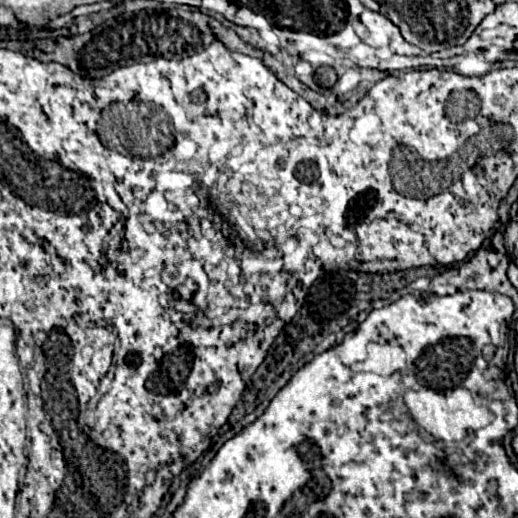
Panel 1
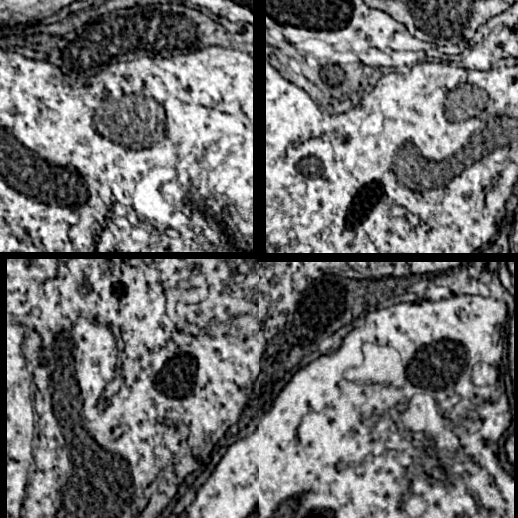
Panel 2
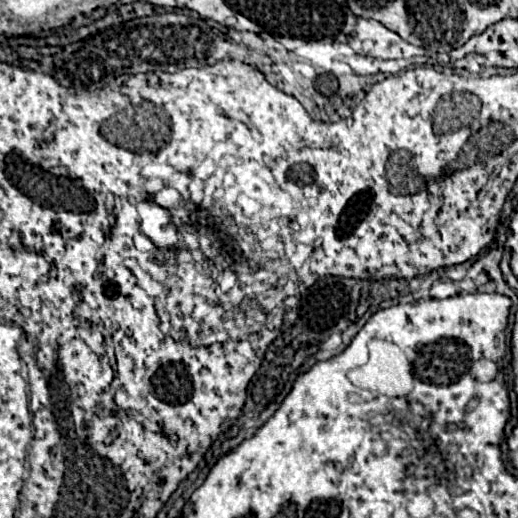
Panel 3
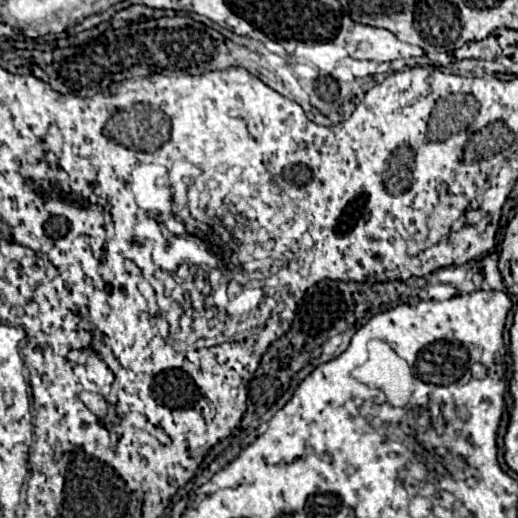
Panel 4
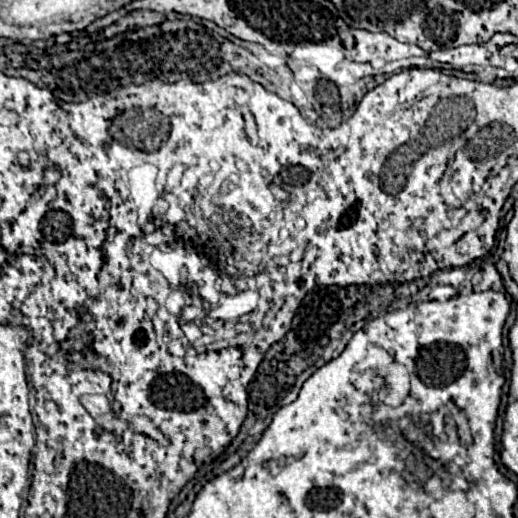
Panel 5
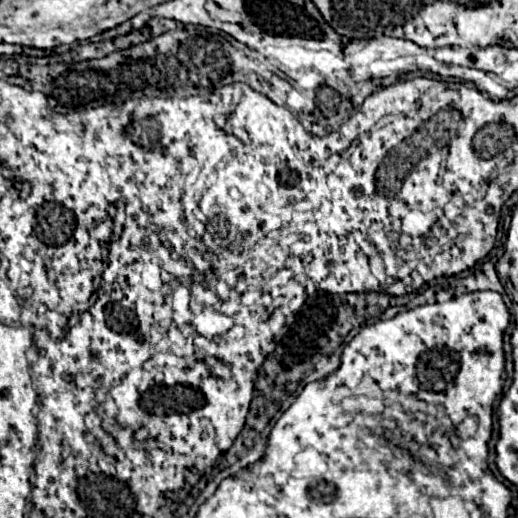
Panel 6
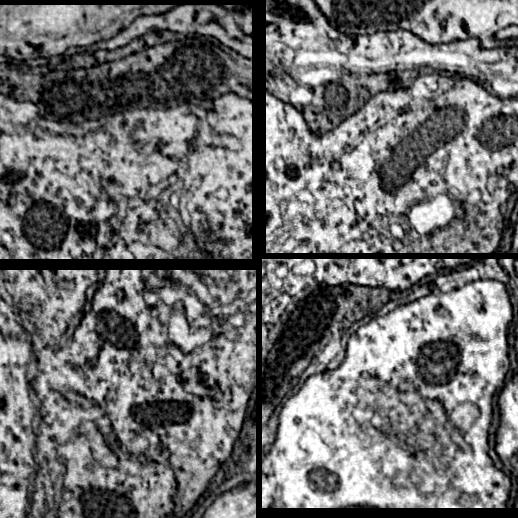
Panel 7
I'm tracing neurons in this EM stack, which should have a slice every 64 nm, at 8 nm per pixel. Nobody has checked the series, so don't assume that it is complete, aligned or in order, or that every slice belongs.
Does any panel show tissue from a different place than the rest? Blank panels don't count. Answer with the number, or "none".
none

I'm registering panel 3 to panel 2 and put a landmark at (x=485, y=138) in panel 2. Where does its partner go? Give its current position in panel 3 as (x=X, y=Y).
(x=479, y=144)

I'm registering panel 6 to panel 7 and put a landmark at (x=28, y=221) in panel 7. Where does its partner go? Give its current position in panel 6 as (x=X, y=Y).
(x=36, y=216)

